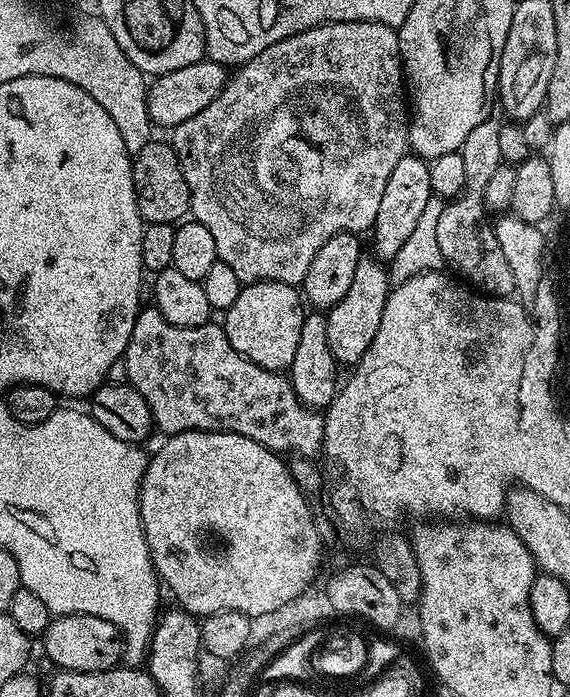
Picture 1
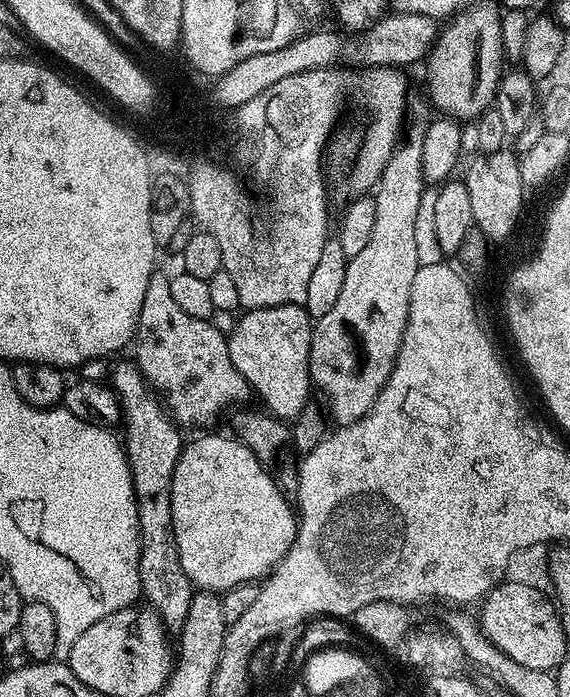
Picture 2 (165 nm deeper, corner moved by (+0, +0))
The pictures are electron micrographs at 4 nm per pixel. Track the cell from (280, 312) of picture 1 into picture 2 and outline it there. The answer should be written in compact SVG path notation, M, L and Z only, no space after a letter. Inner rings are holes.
M287 304L269 308L253 308L239 317L240 321L227 333L230 362L246 378L249 389L260 395L260 400L271 415L291 421L310 402L308 388L313 387L308 373L313 317L303 306Z

